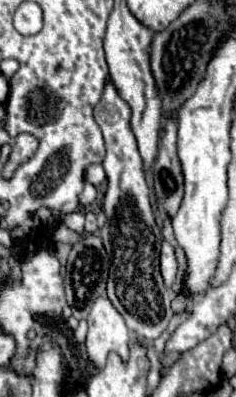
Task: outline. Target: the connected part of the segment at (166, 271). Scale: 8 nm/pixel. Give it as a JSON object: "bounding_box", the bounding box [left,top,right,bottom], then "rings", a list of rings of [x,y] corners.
{"bounding_box":[161,241,177,291],"rings":[[[163,241],[163,249],[161,249],[161,275],[163,275],[163,281],[165,281],[165,287],[171,291],[171,285],[175,283],[177,279],[177,259],[175,259],[175,249],[171,243]]]}

